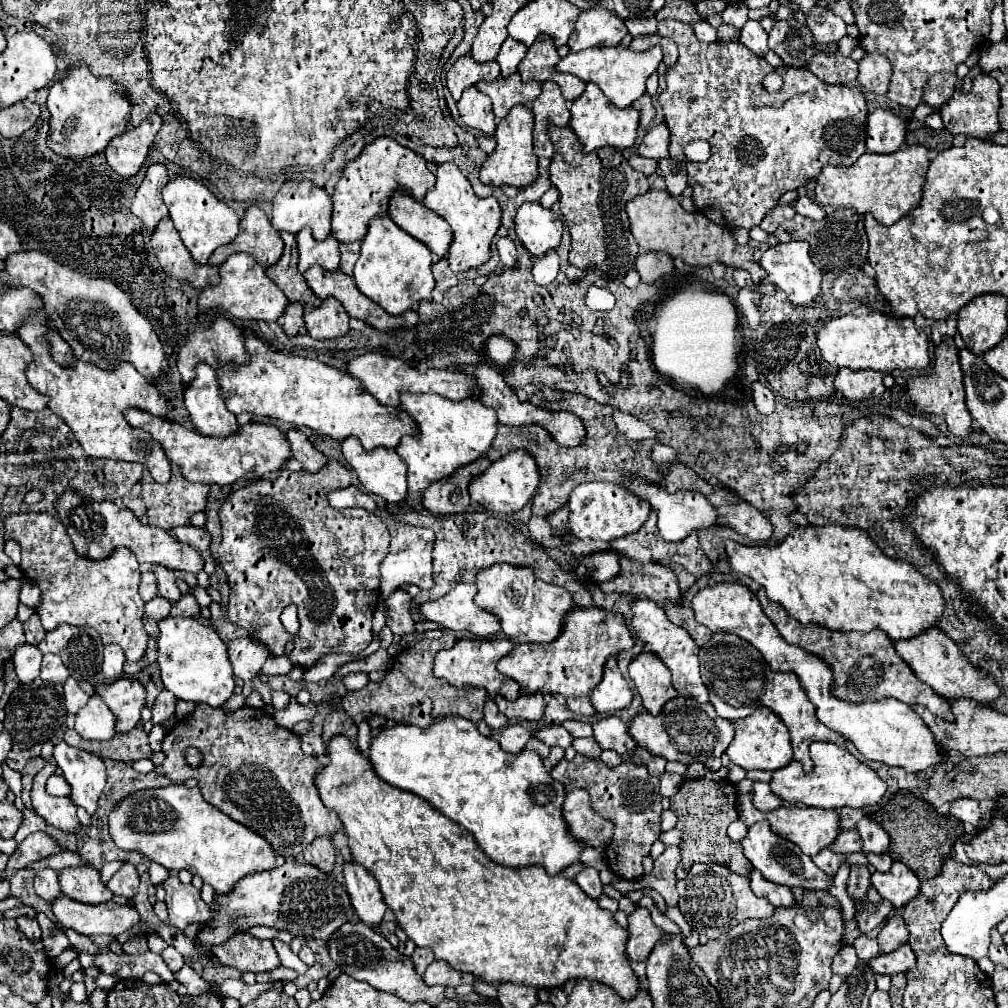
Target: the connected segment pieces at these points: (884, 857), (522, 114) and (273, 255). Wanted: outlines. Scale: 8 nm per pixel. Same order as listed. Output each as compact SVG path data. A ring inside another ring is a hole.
M866 854L866 860L868 864L872 864L878 872L888 872L890 870L890 864L892 864L892 858L890 854Z
M516 106L500 124L496 126L494 138L496 138L496 148L492 154L488 154L486 162L480 168L480 180L486 186L528 186L536 180L538 176L538 158L532 150L532 128L534 128L534 116L530 108L526 106Z
M254 204L248 206L248 210L244 212L244 218L240 220L240 230L242 232L238 232L238 236L232 244L220 246L216 252L212 252L212 256L208 260L210 264L220 266L234 252L248 252L264 268L278 262L278 258L282 256L284 244L282 244L280 234L268 222L262 208L258 208Z

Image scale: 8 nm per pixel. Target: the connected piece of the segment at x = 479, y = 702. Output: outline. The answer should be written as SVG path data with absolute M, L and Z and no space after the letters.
M422 640L412 648L400 652L382 682L368 682L362 690L348 692L342 700L342 708L352 718L360 712L372 712L388 720L396 720L400 724L414 724L420 728L430 726L432 720L440 714L458 714L472 722L482 720L482 710L486 702L484 688L452 688L446 680L436 678L432 672L436 652L438 640Z

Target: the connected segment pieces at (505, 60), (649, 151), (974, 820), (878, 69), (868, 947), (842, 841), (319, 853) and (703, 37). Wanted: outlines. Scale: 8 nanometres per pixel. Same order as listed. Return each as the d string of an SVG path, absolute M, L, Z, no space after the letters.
M506 38L504 40L504 44L502 44L502 48L500 48L500 52L498 52L498 64L500 64L500 68L502 68L502 76L510 76L510 74L514 74L516 72L516 68L518 68L518 64L520 64L520 60L524 58L524 54L526 54L526 46L524 44L520 44L520 42L516 42L514 38Z
M658 124L652 130L646 132L638 146L638 154L644 158L666 158L668 156L668 144L670 144L670 132L666 124Z
M958 798L950 804L950 814L954 814L958 820L978 828L980 826L980 808L978 800L972 798Z
M866 54L860 60L860 86L876 96L886 94L892 76L890 62L882 54Z
M864 934L856 938L854 948L856 948L858 958L864 960L864 962L868 962L868 960L872 960L872 958L876 958L876 956L880 954L880 950L878 950L878 942L872 940L872 938L868 938L868 936L864 936Z
M842 830L838 834L838 838L834 840L834 844L830 846L834 852L840 854L850 854L850 852L862 852L862 844L860 844L860 834L854 830Z
M320 836L316 838L308 848L304 848L302 852L304 862L310 862L314 866L318 866L322 872L332 872L334 866L334 846L330 842L328 836Z
M696 20L696 24L692 24L696 36L700 42L714 42L716 40L716 28L712 28L706 20Z

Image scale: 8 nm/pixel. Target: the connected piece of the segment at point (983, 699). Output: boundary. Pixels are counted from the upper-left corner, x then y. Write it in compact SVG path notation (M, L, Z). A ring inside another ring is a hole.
M928 628L928 632L922 632L920 636L916 636L916 640L892 640L892 644L896 648L896 654L912 668L912 672L944 698L964 696L988 706L1000 694L1000 688L996 686L994 678L988 676L984 670L970 666L960 654L958 646L938 628Z

